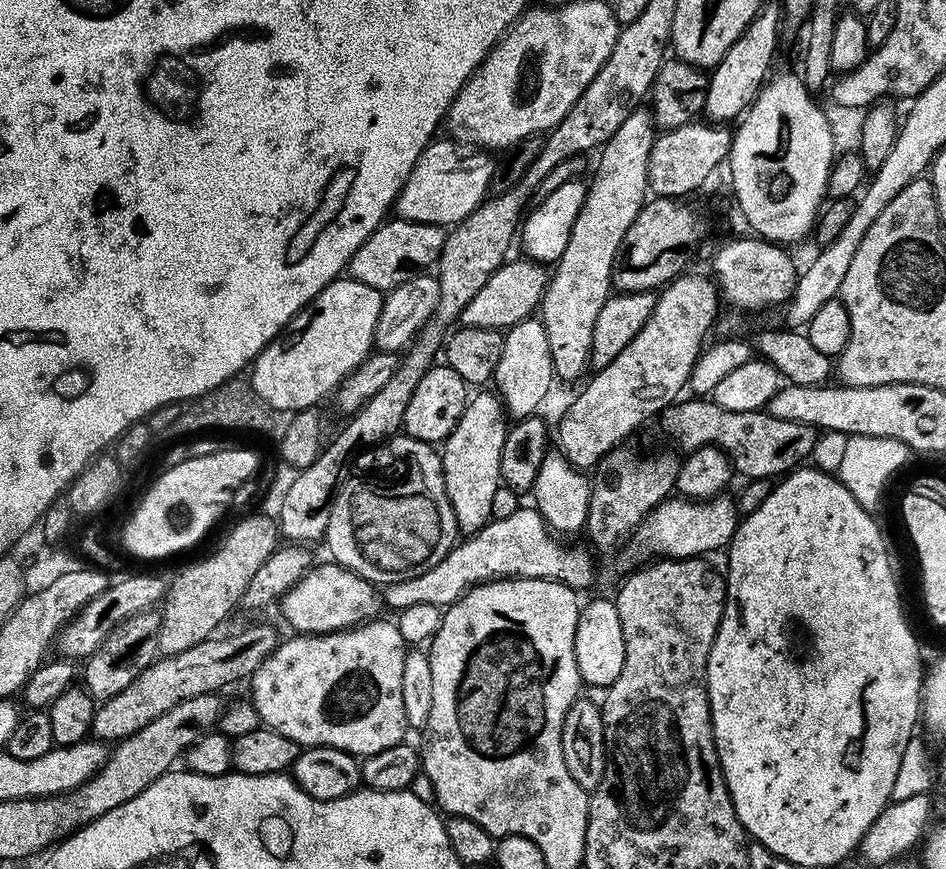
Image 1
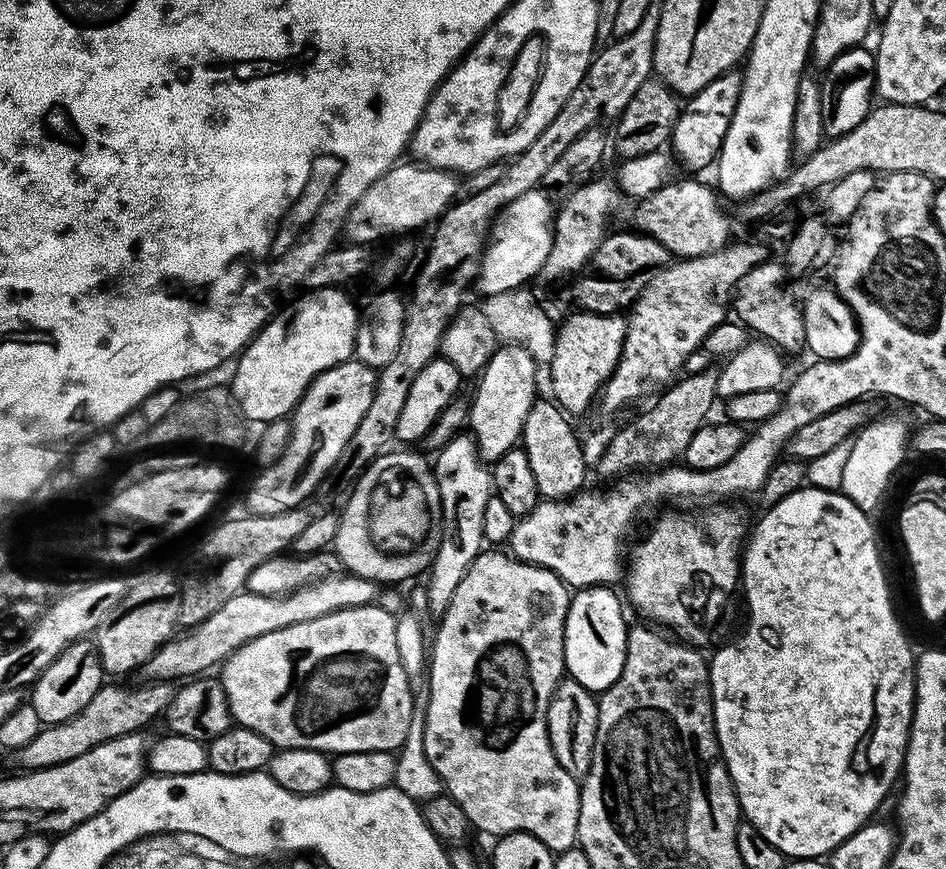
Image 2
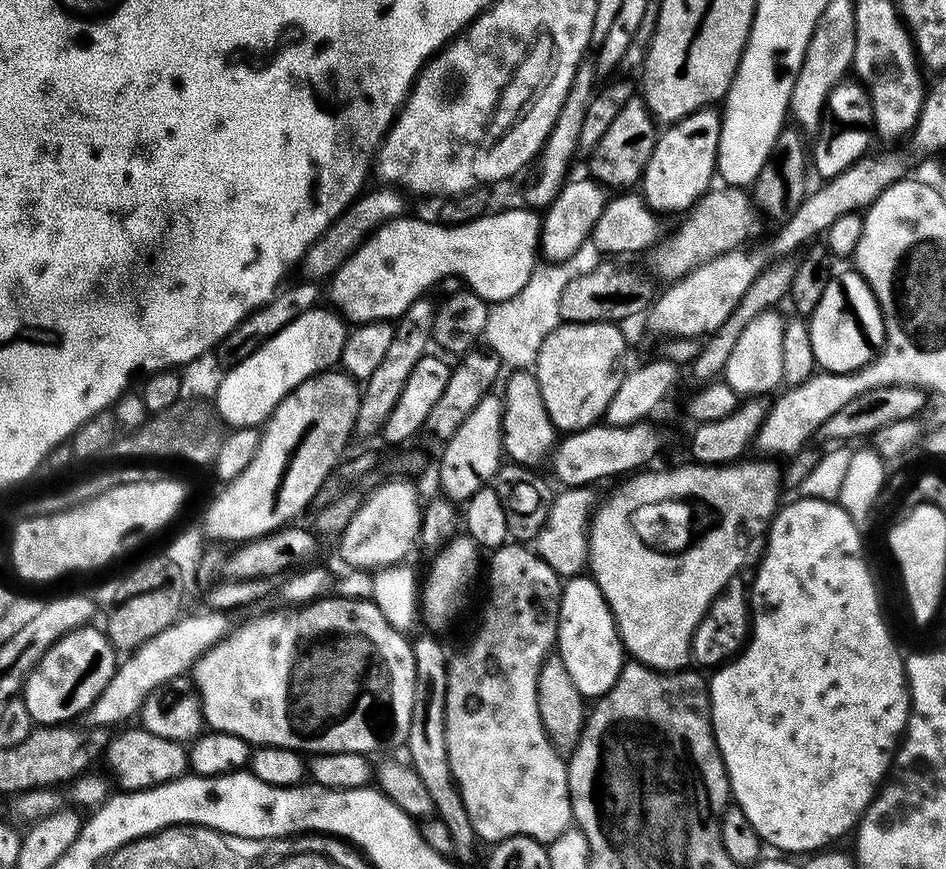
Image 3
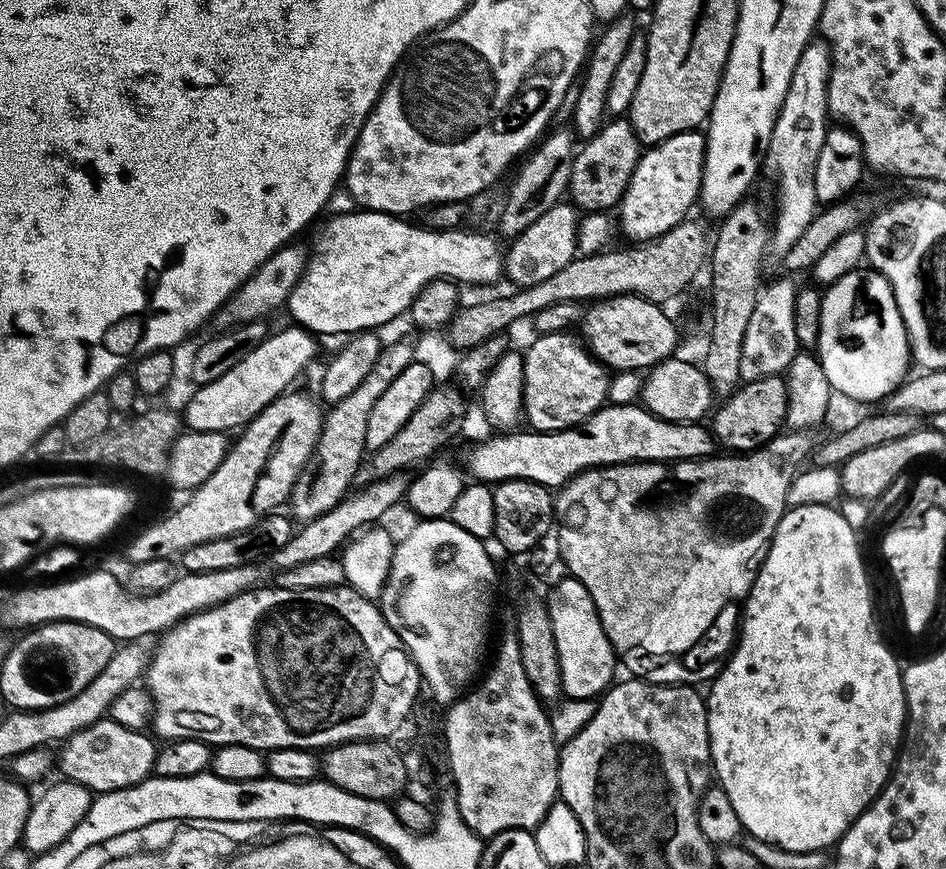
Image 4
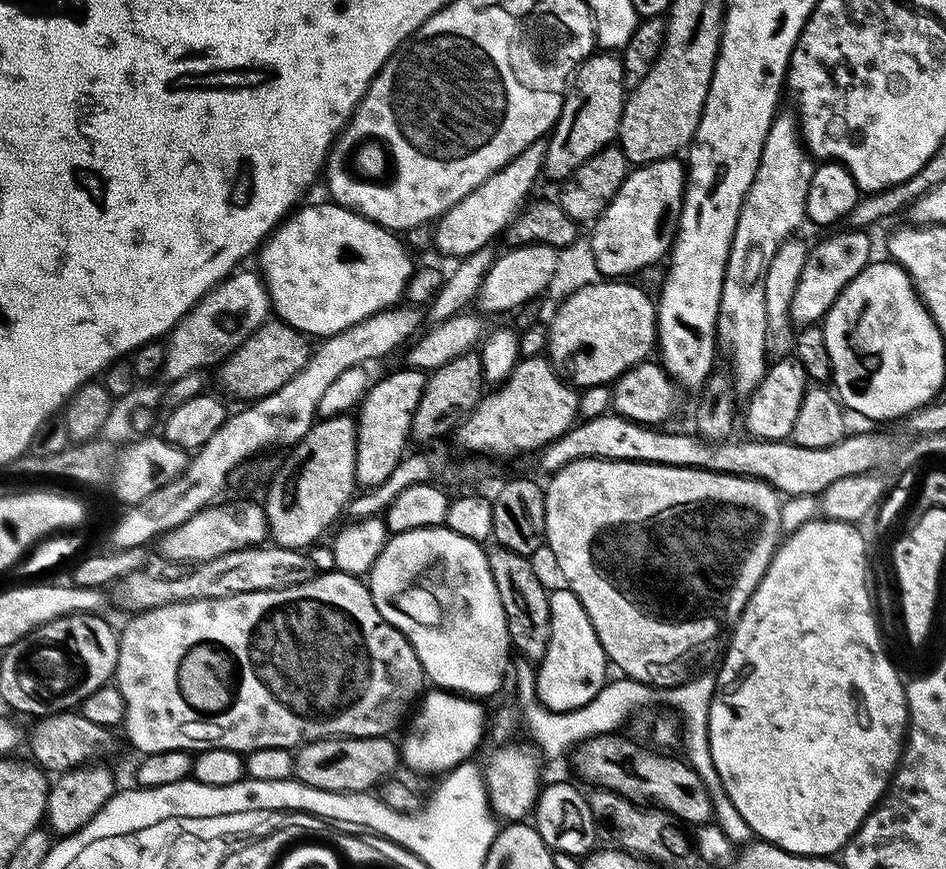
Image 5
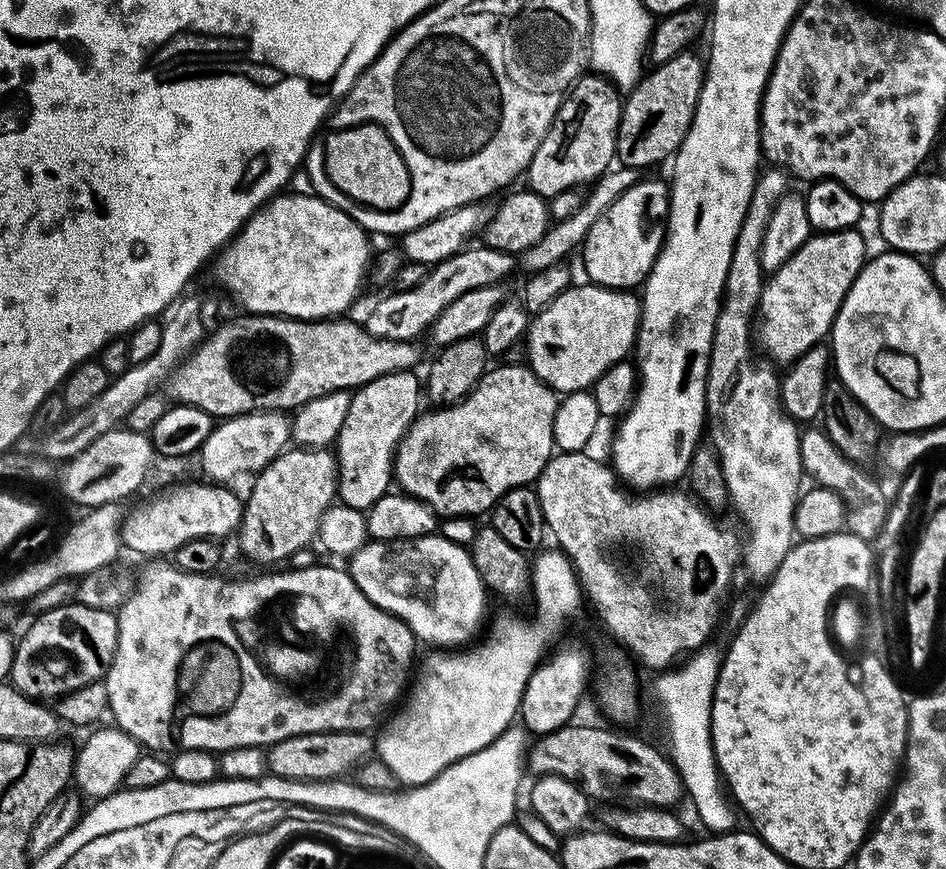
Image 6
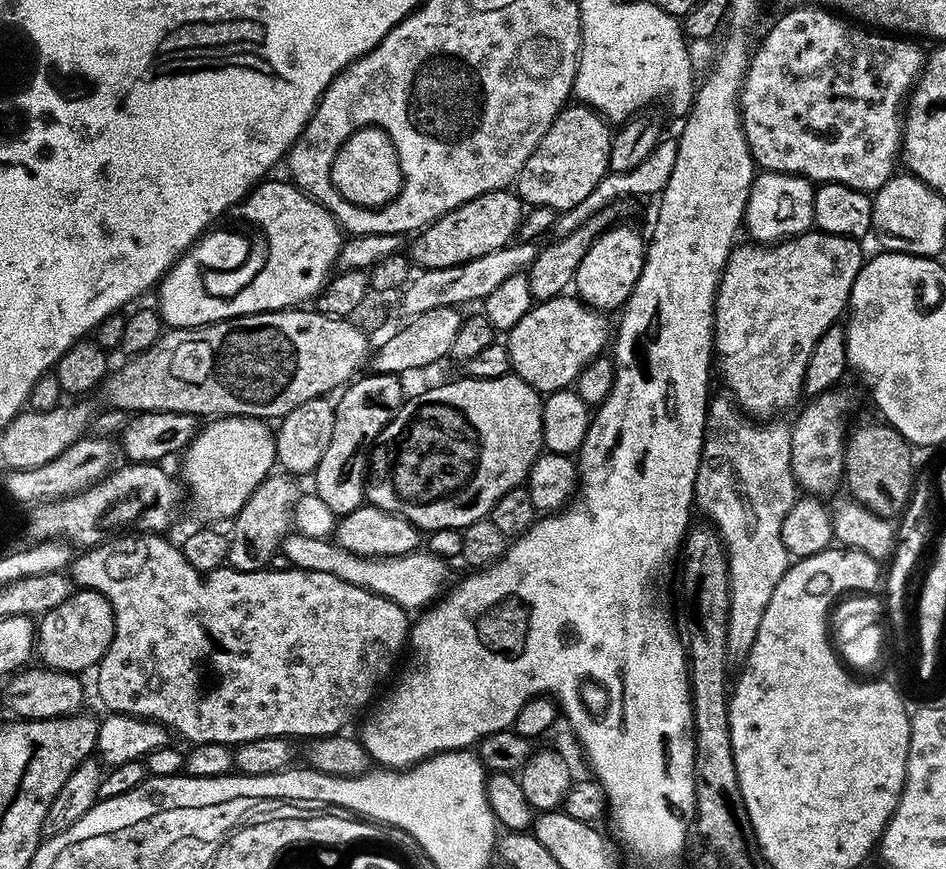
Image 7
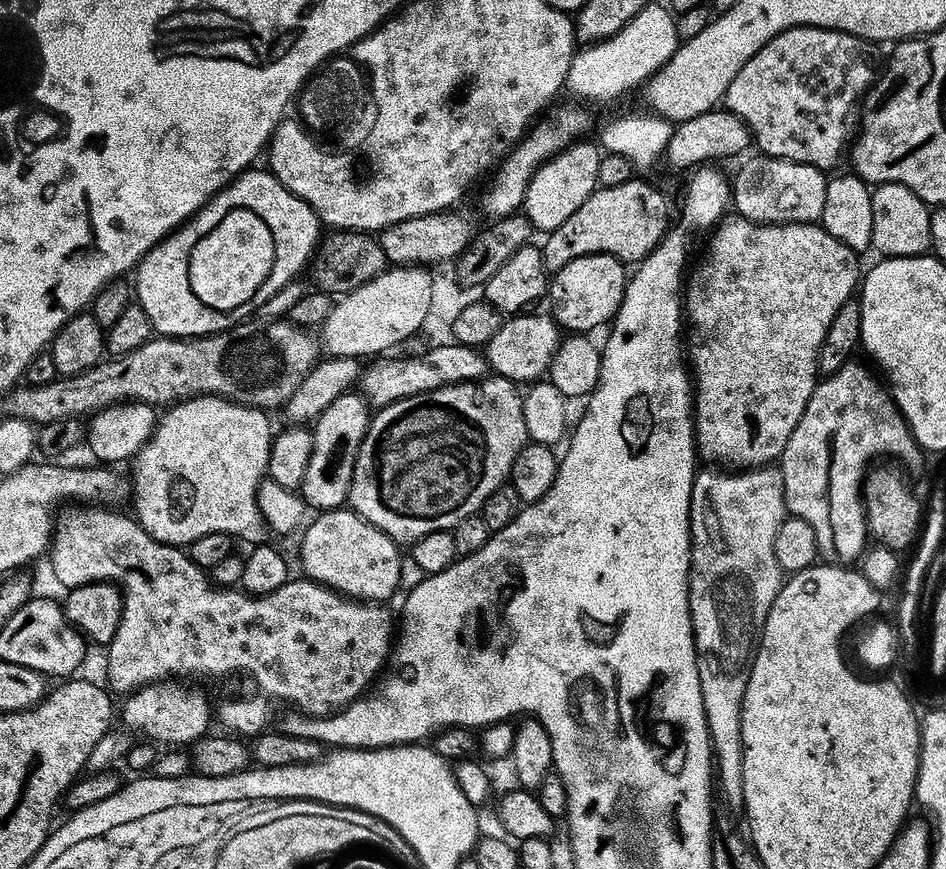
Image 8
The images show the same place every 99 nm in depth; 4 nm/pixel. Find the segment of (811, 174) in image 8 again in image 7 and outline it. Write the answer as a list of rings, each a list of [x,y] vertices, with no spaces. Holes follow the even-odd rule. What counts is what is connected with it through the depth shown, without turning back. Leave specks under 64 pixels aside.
[[[761,171],[750,186],[750,194],[744,211],[743,227],[753,241],[758,244],[774,244],[781,240],[791,240],[809,231],[814,224],[814,198],[816,188],[813,181],[805,176],[795,176],[785,172]]]

